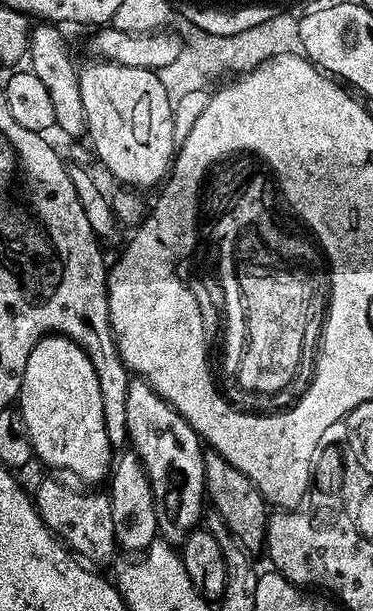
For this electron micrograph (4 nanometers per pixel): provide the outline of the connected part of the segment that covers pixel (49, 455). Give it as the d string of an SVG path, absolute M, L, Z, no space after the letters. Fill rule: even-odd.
M49 333L36 342L26 361L18 396L18 410L32 443L32 454L41 460L45 468L57 467L60 471L69 471L70 474L85 479L88 482L85 484L88 485L103 484L109 478L114 462L114 448L110 437L106 437L106 419L98 373L94 373L90 357L86 357L84 350L72 339Z

